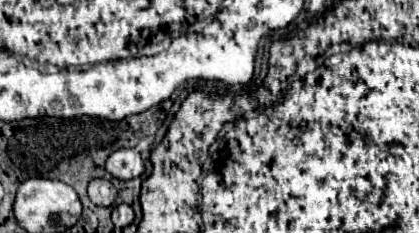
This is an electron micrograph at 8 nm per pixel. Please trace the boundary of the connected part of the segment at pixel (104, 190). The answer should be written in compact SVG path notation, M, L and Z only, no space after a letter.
M95 178L89 182L89 198L93 204L97 206L113 206L115 198L117 198L117 190L113 188L113 184L105 178Z

